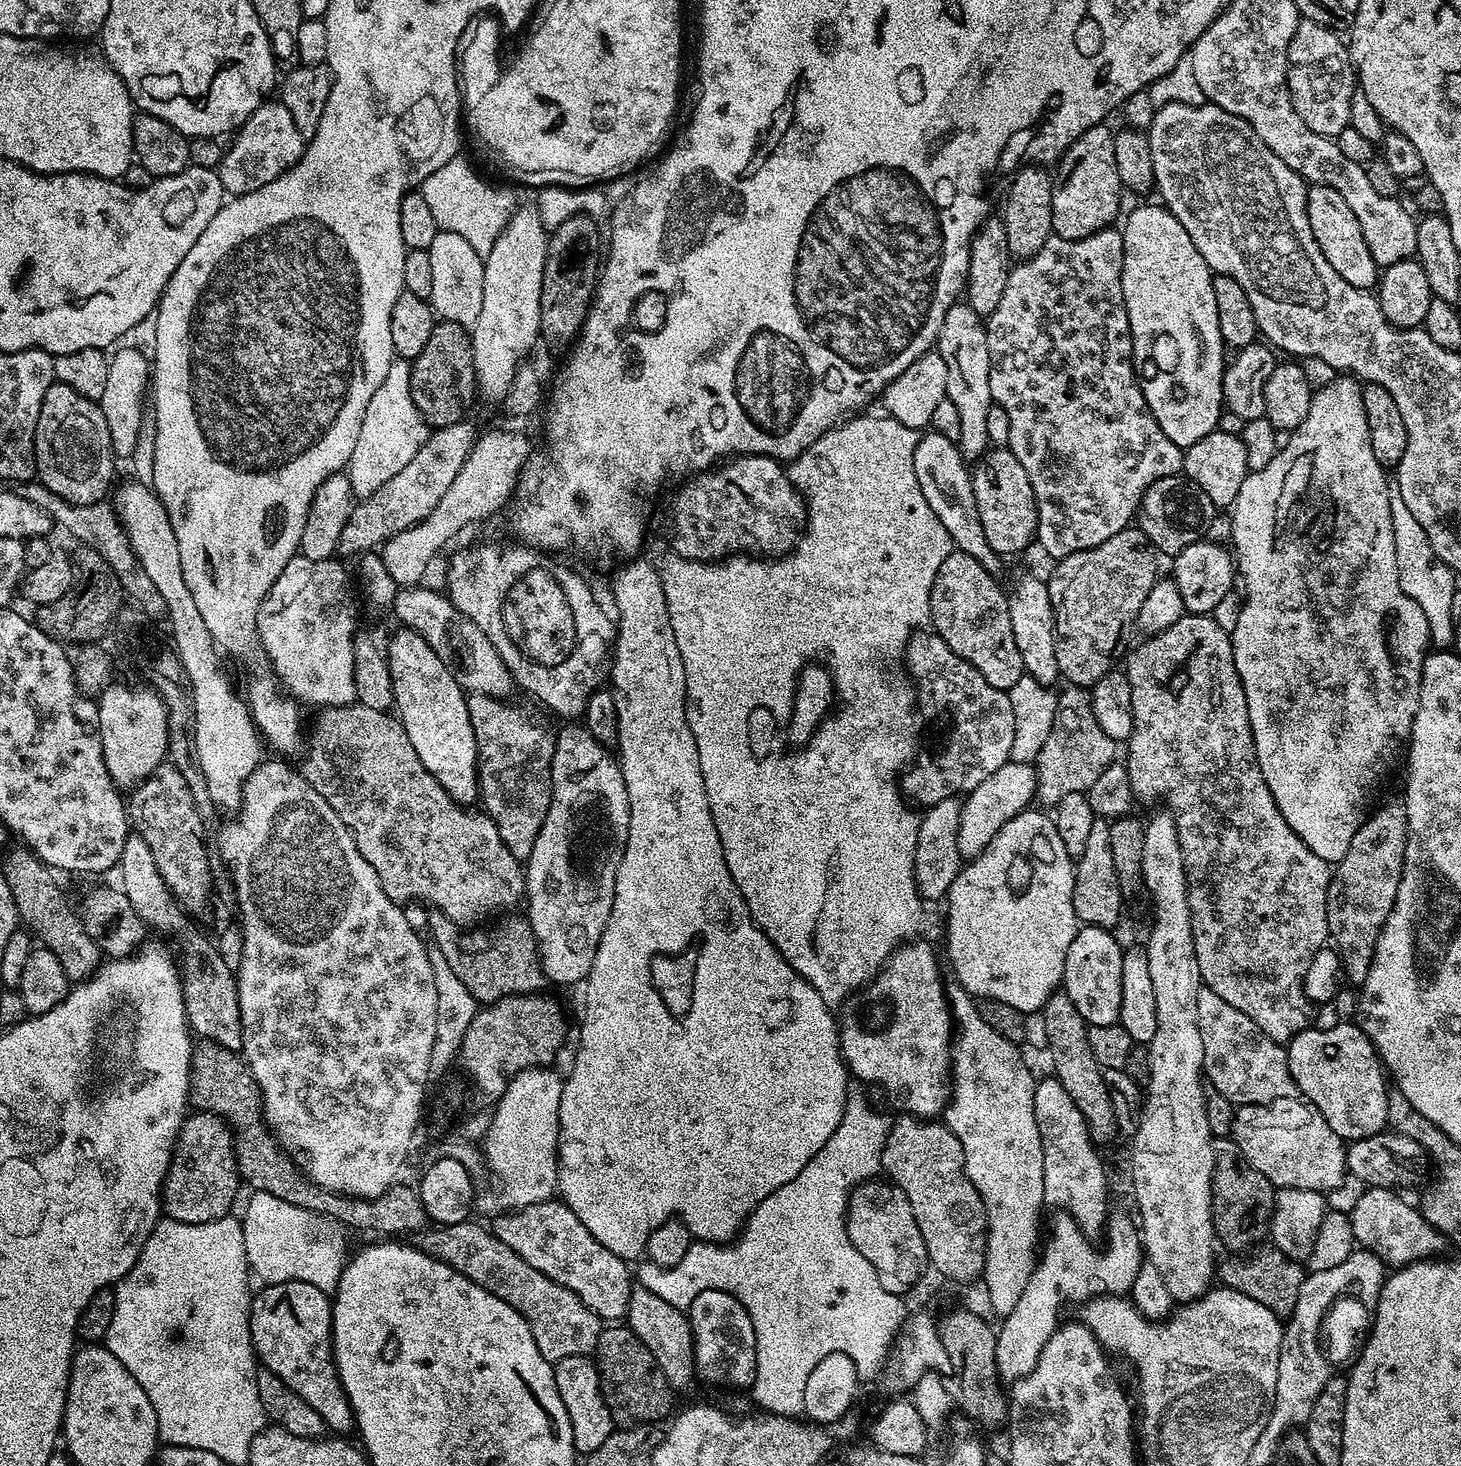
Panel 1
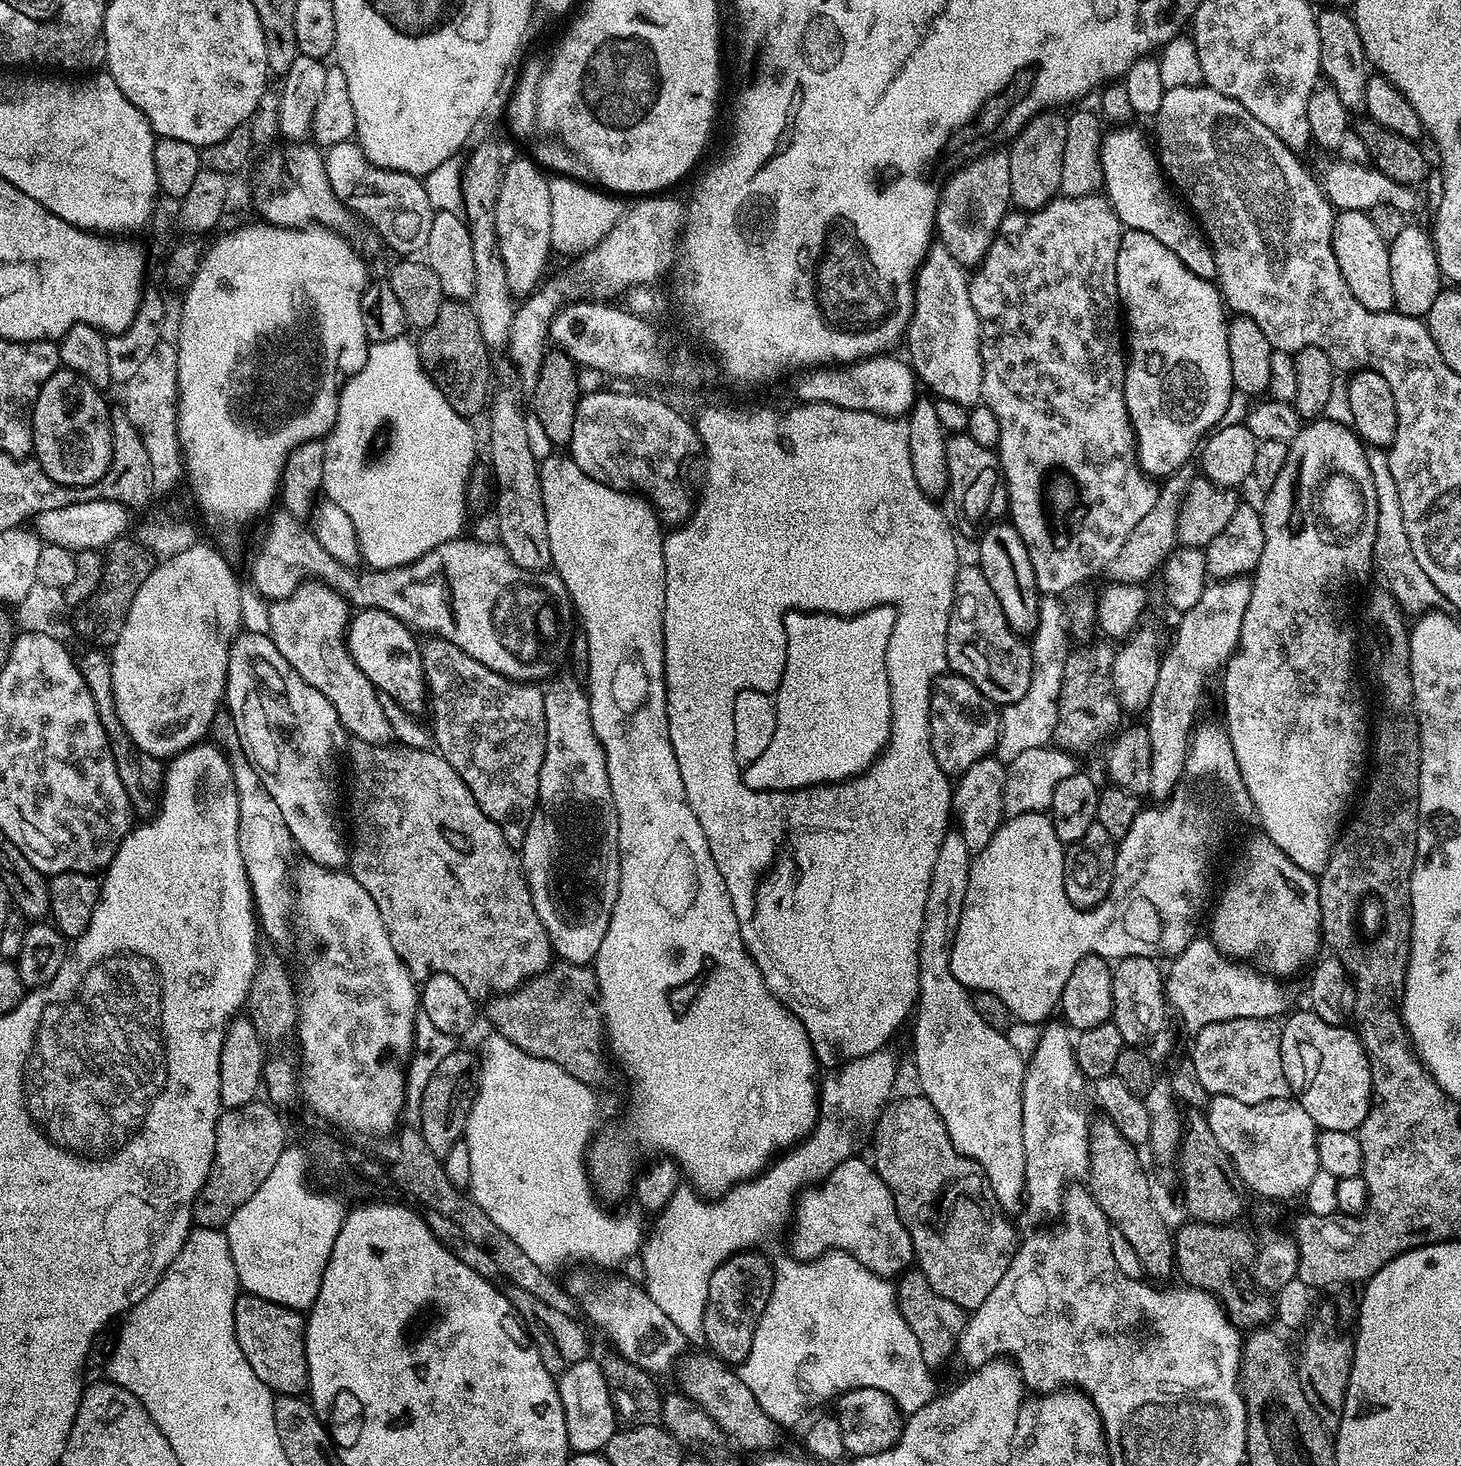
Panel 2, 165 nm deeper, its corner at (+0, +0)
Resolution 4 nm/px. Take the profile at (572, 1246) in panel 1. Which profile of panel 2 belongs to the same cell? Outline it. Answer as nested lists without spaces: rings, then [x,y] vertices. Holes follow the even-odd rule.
[[[580,1272],[566,1280],[568,1293],[575,1298],[579,1311],[585,1312],[616,1346],[615,1351],[625,1360],[646,1369],[653,1374],[668,1372],[677,1367],[678,1361],[685,1355],[684,1343],[686,1337],[683,1332],[674,1326],[673,1322],[662,1312],[661,1307],[650,1298],[650,1294],[637,1281],[628,1279],[627,1275],[620,1274],[617,1280],[603,1280],[600,1276],[591,1276],[588,1272]]]

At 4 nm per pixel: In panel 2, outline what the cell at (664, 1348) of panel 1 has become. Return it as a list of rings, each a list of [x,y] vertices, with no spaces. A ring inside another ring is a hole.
[[[703,1351],[697,1356],[685,1355],[679,1361],[679,1391],[704,1410],[720,1428],[721,1433],[728,1435],[729,1432],[742,1447],[764,1448],[760,1450],[775,1449],[776,1439],[779,1438],[781,1432],[776,1421],[764,1412],[762,1406],[759,1405],[758,1398],[750,1394],[750,1386],[742,1382],[739,1371],[733,1370],[711,1351]]]

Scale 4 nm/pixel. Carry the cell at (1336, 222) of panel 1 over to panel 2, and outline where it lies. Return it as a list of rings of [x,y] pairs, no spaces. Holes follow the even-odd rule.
[[[1343,210],[1335,213],[1332,222],[1332,249],[1334,258],[1338,258],[1338,270],[1350,286],[1350,294],[1366,306],[1366,310],[1390,312],[1394,308],[1394,289],[1390,287],[1390,254],[1389,241],[1378,234],[1377,227],[1371,221],[1367,211]]]

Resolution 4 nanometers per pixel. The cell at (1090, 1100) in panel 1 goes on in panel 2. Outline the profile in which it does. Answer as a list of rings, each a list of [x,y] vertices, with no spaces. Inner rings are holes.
[[[1103,1118],[1093,1119],[1088,1125],[1088,1171],[1086,1173],[1086,1187],[1096,1199],[1096,1204],[1106,1214],[1109,1225],[1117,1228],[1130,1242],[1134,1254],[1138,1254],[1138,1262],[1144,1267],[1145,1273],[1152,1276],[1168,1276],[1174,1272],[1174,1240],[1170,1235],[1170,1228],[1164,1225],[1162,1217],[1156,1213],[1156,1200],[1152,1197],[1152,1184],[1136,1157],[1137,1149],[1122,1134],[1112,1122]]]

